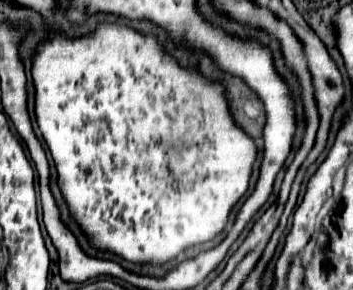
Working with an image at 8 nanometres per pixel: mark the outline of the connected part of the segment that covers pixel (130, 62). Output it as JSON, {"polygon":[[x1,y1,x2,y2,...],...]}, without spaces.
{"polygon":[[101,25,93,33,93,37,85,37,85,39,73,41,73,39,53,37,45,41,37,49,31,73,35,83,35,115,37,115,39,129,55,159,57,173,59,173,59,187,63,191,63,197,69,203,69,209,75,221,89,235,91,245,95,245,97,249,113,251,121,255,123,259,129,259,135,263,167,263,169,259,177,257,185,247,211,241,223,231,231,207,247,191,251,163,255,161,257,151,251,139,239,127,235,127,227,111,223,89,219,85,207,83,195,71,181,69,171,57,163,53,163,47,159,45,157,37,143,37,137,31,129,27,119,27,119,25]]}

